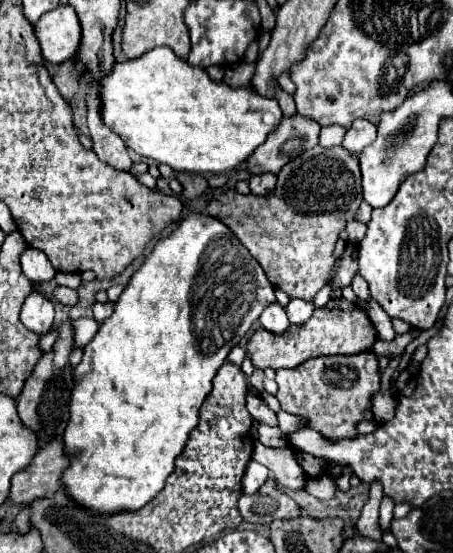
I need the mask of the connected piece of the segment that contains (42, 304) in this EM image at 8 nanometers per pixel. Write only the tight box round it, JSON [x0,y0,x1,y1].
[20,293,54,335]

